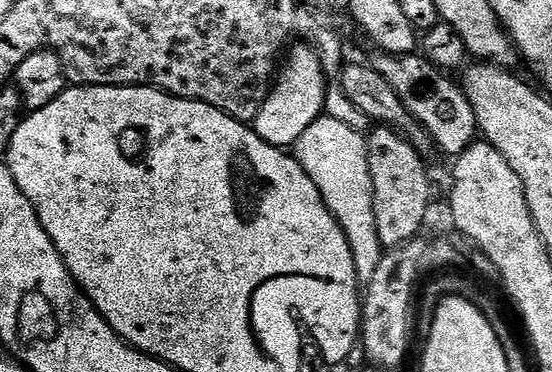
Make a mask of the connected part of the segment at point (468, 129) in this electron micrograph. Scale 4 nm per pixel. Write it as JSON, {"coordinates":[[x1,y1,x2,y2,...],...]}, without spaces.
{"coordinates":[[374,53,371,65,399,96,399,100,407,108,407,112,417,121,432,140,434,147,445,154,456,156,473,145,478,137,475,108,471,108,471,100,467,100,464,90,456,81,453,82,448,73,431,65,420,53,382,54]]}

